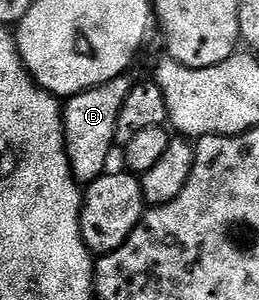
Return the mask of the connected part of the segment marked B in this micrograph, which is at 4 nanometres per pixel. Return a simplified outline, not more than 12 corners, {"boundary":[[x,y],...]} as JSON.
{"boundary":[[129,77],[65,99],[66,155],[79,183],[107,173]]}

